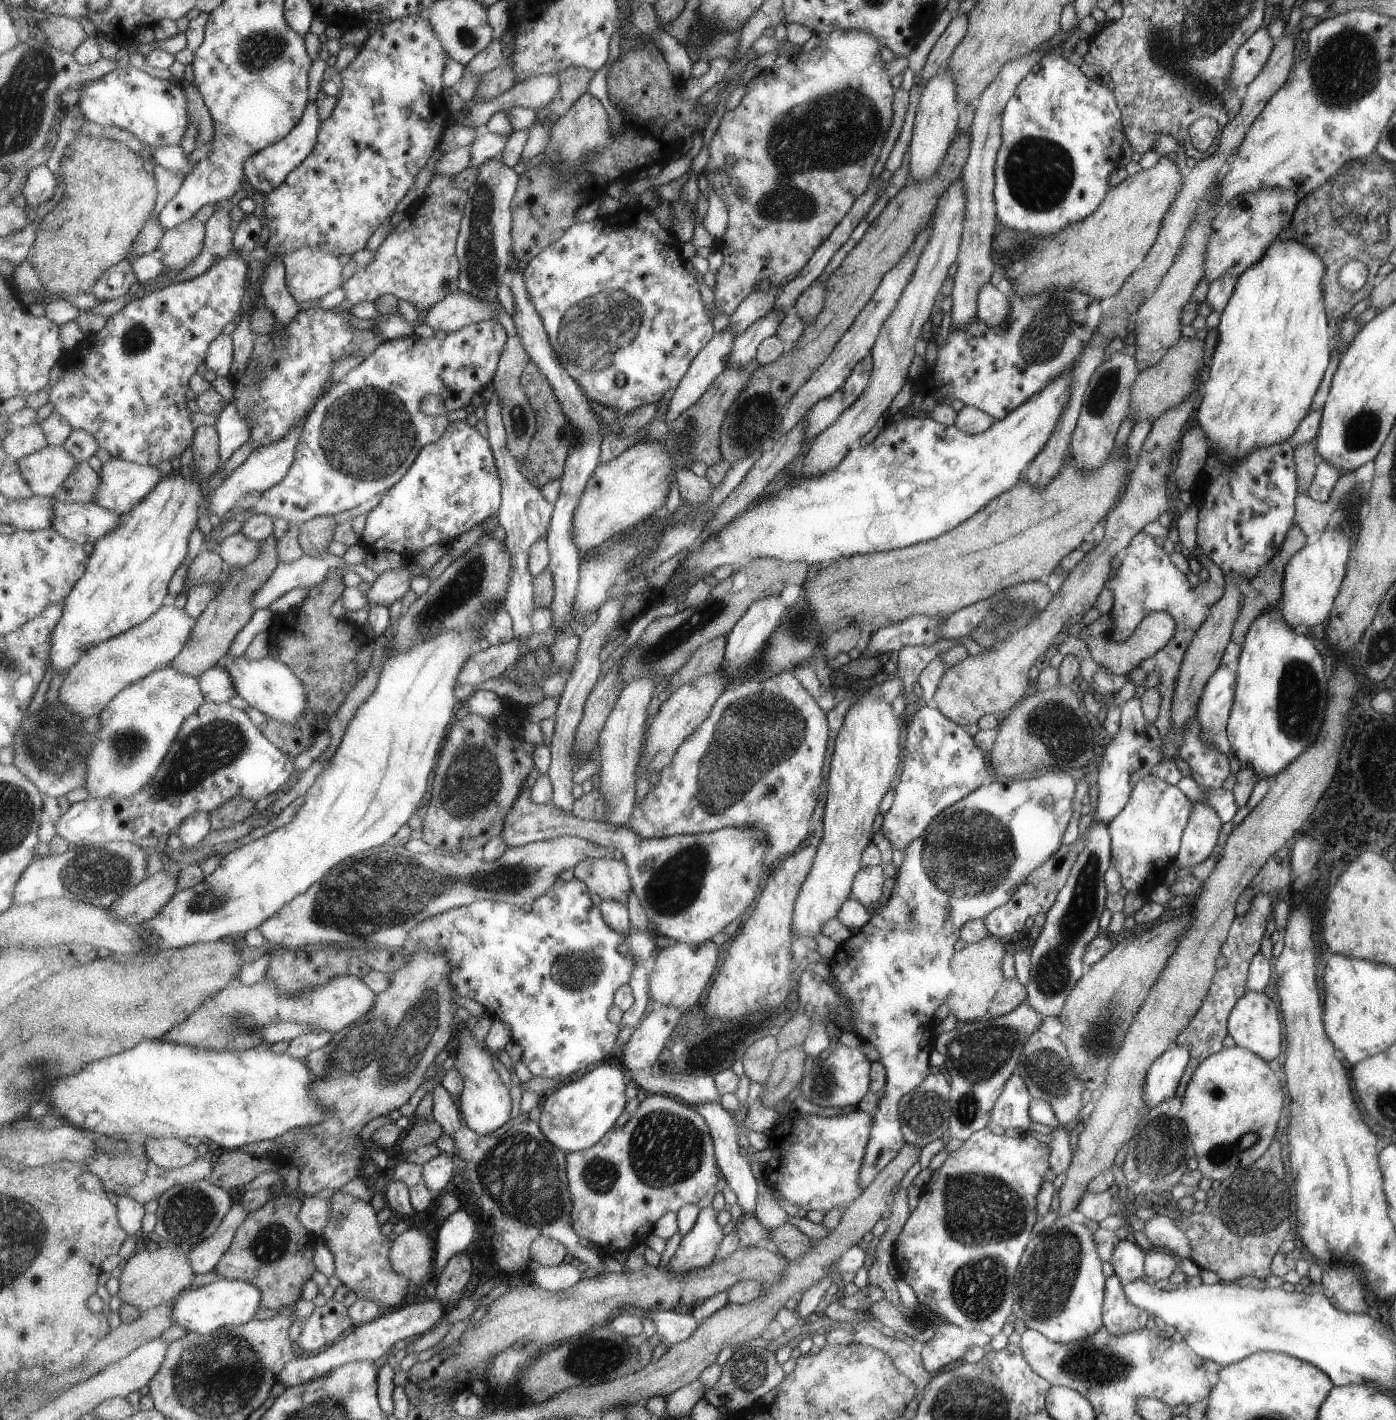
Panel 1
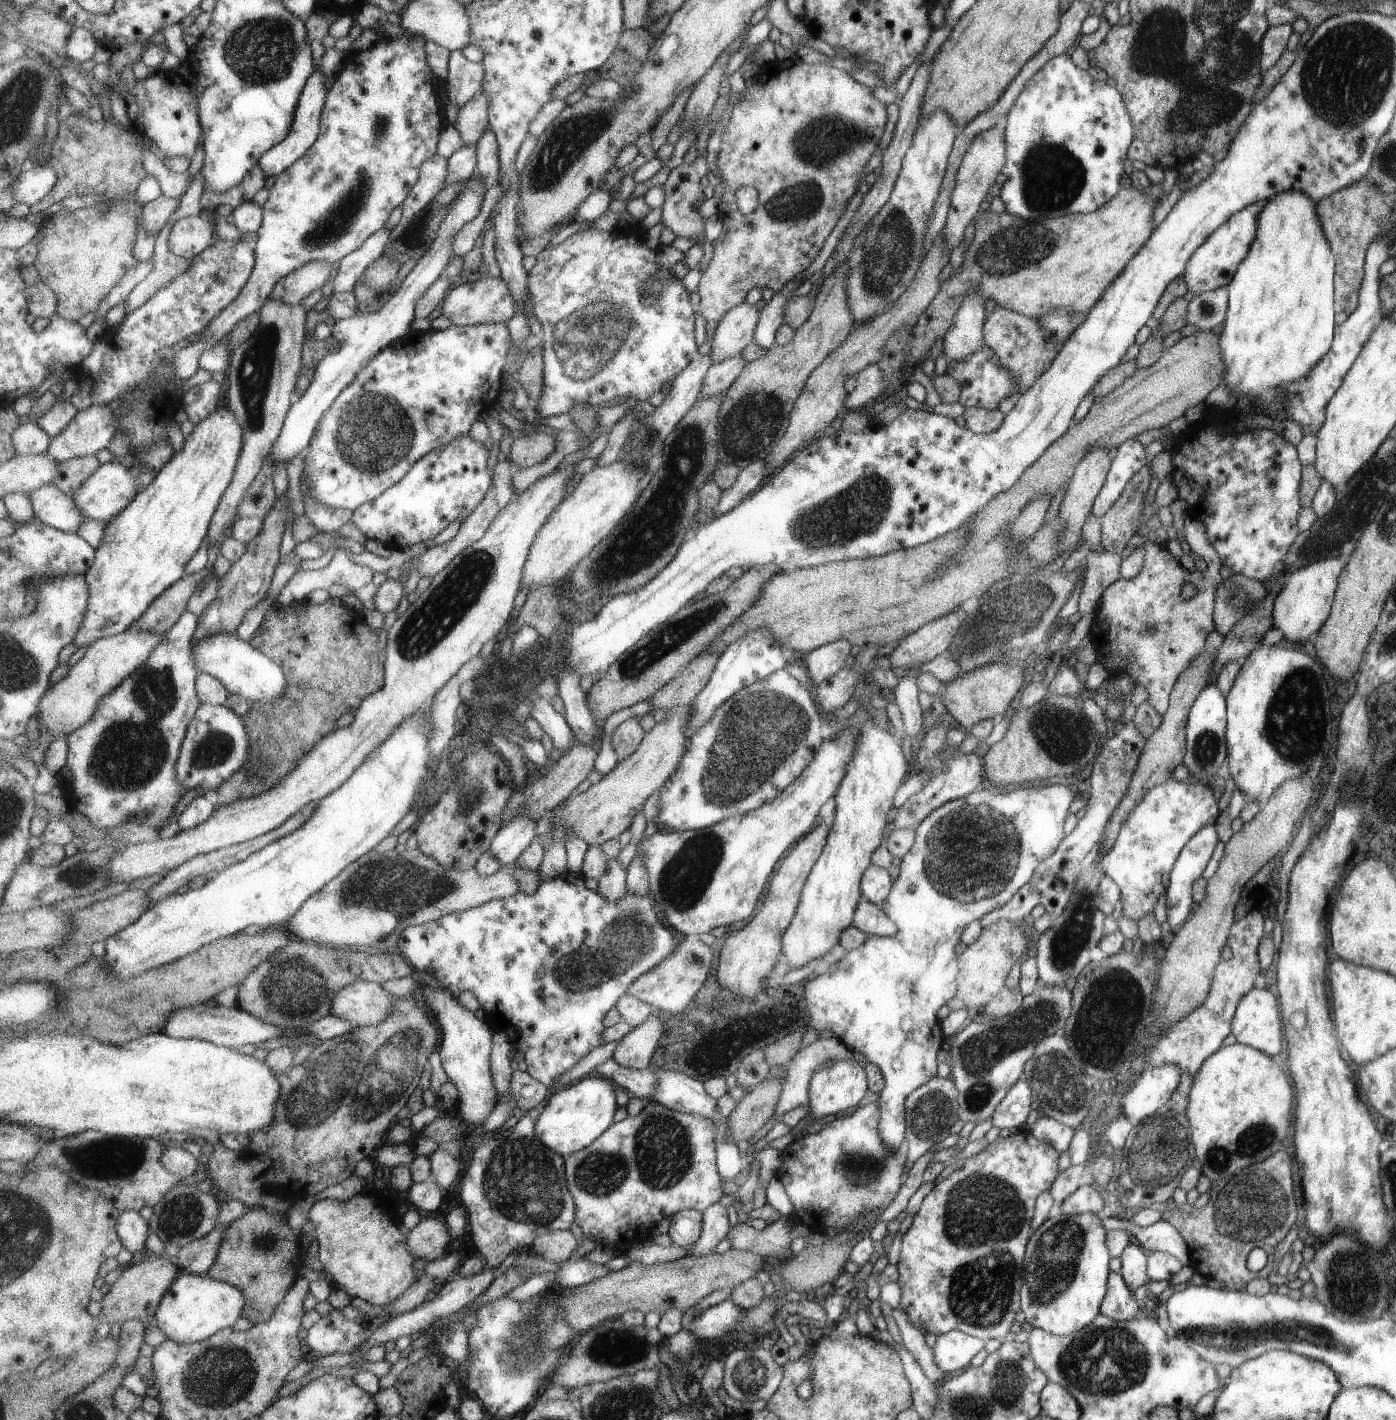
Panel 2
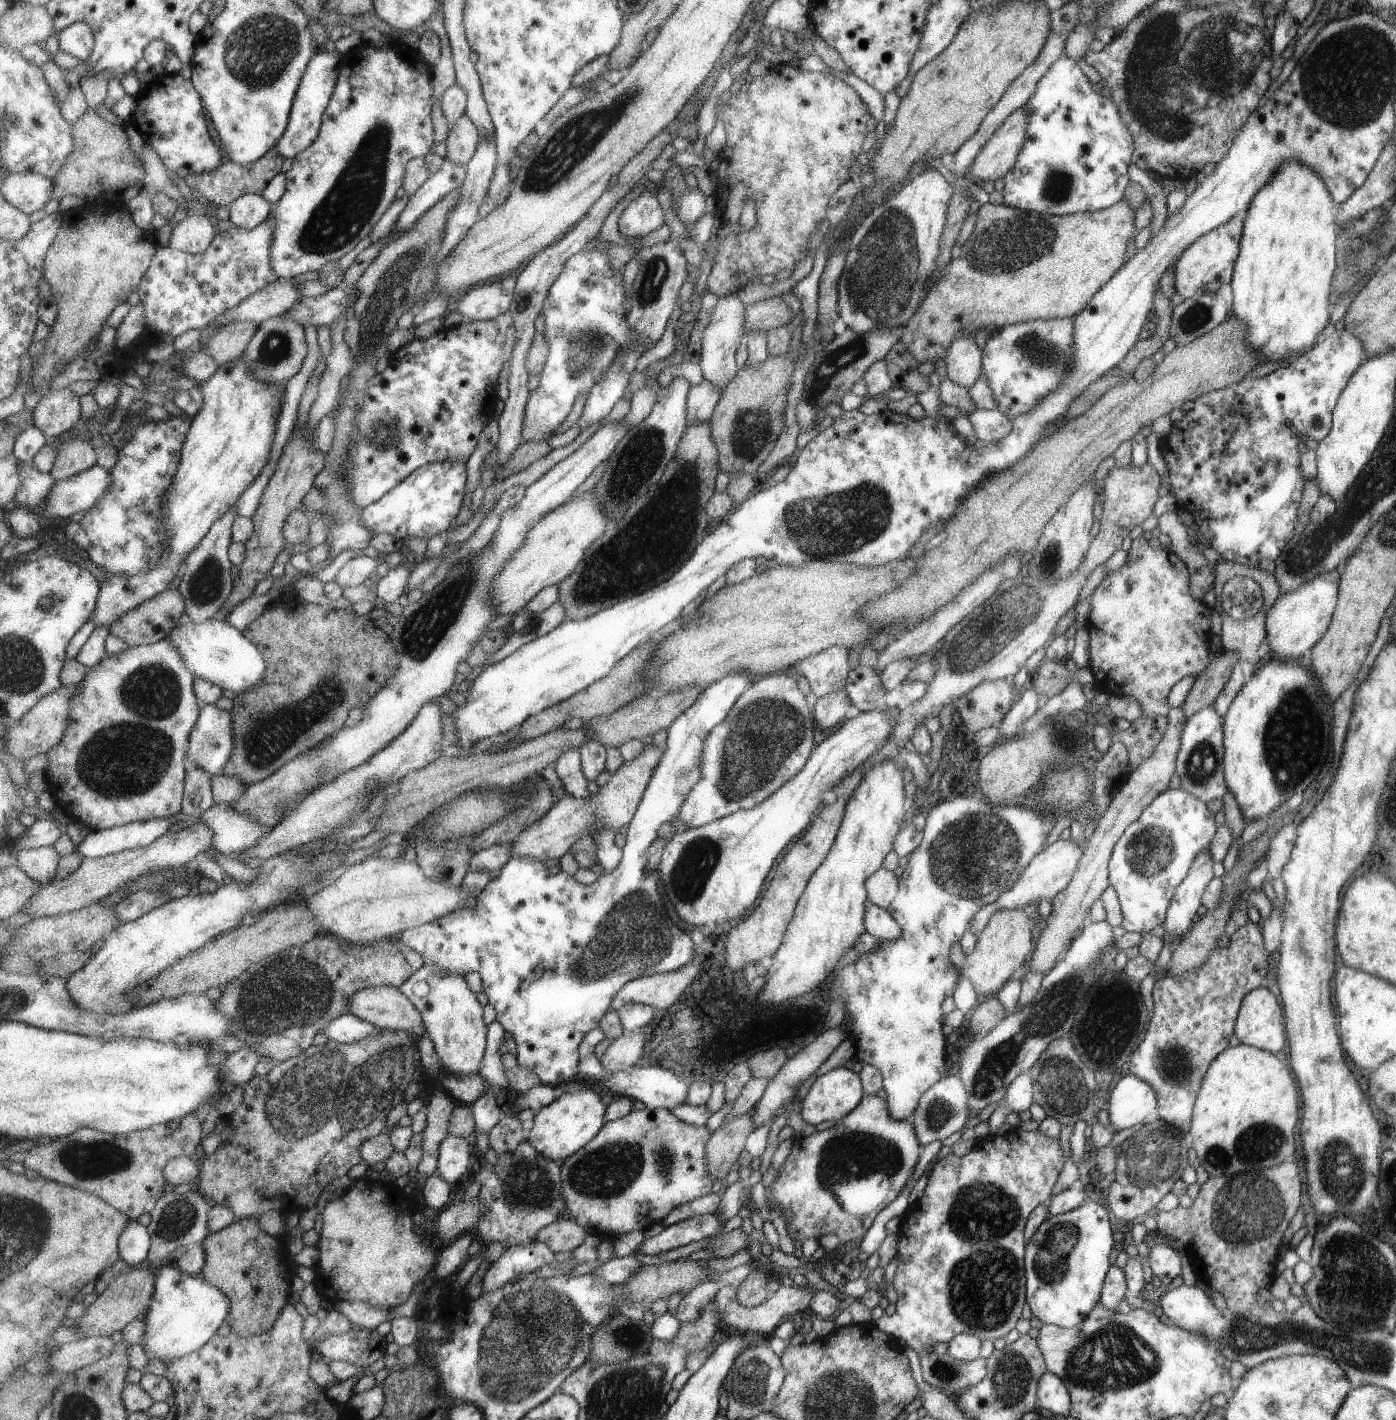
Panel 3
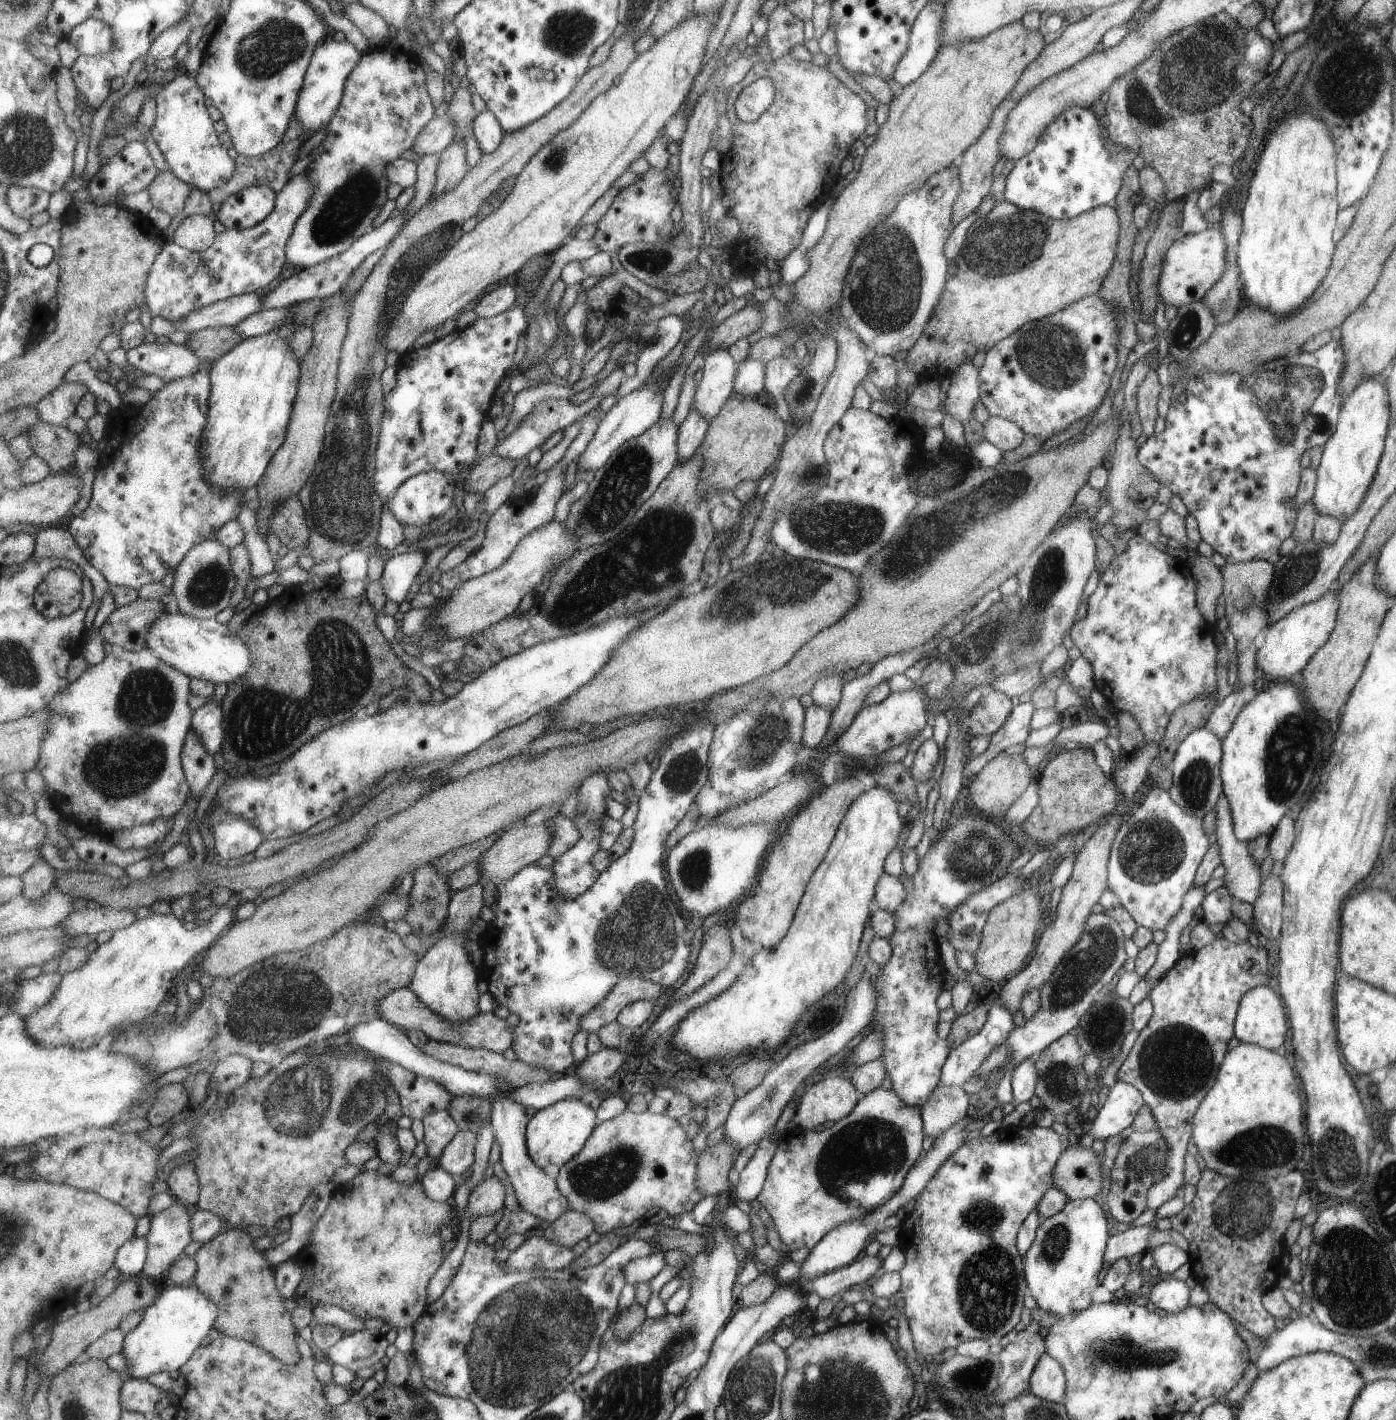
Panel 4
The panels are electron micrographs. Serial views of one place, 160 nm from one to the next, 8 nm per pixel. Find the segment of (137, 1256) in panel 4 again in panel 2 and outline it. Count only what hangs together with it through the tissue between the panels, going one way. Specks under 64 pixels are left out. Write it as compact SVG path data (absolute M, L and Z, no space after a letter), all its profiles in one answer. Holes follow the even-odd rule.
M135 1210L120 1212L121 1217L118 1224L118 1234L123 1242L124 1248L131 1253L146 1254L147 1238L149 1238L150 1224L143 1220L143 1216Z

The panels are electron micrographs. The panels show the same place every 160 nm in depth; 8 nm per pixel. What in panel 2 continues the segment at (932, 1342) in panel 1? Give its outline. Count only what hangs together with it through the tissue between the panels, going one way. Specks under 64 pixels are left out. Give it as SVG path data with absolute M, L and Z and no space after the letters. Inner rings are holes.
M950 1331L936 1337L931 1348L934 1364L944 1374L952 1375L970 1365L970 1360L983 1350L985 1342L980 1339Z

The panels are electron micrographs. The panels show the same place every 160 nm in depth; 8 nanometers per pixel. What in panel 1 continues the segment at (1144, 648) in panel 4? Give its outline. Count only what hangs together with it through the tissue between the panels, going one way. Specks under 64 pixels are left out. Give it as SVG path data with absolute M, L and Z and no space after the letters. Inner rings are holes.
M1140 531L1131 538L1129 545L1120 554L1119 569L1104 583L1104 587L1113 593L1114 599L1111 610L1109 610L1111 630L1105 633L1113 642L1121 643L1127 640L1136 630L1137 624L1140 624L1141 620L1151 612L1166 612L1173 621L1173 632L1169 642L1153 656L1141 660L1138 665L1146 675L1153 672L1155 668L1161 674L1159 684L1156 685L1161 694L1161 702L1159 702L1157 718L1153 722L1160 737L1171 736L1173 690L1177 684L1184 653L1188 650L1188 646L1195 638L1201 624L1204 624L1205 616L1209 615L1209 608L1212 608L1213 604L1216 604L1217 600L1224 595L1224 574L1213 562L1203 558L1203 554L1199 554L1199 550L1195 550L1195 548L1196 546L1191 549L1192 556L1209 573L1209 578L1191 586L1187 578L1171 563L1163 548L1157 546L1153 538L1147 536L1145 532Z

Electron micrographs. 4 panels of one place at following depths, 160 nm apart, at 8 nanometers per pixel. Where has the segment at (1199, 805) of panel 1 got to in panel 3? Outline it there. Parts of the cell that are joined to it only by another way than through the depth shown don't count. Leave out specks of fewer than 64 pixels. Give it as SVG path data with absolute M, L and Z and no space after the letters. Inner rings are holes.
M1208 848L1197 852L1197 855L1193 856L1192 864L1189 864L1184 880L1181 880L1173 892L1163 923L1165 933L1171 934L1173 938L1180 940L1202 911L1201 896L1204 895L1209 880L1214 878L1212 864Z

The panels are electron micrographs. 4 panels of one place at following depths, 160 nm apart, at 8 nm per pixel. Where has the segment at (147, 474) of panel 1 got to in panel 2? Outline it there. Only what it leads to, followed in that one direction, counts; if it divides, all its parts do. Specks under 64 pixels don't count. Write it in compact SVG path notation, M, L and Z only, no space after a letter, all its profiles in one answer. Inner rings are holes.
M104 463L72 498L91 519L109 521L119 515L139 494L139 482L131 468Z

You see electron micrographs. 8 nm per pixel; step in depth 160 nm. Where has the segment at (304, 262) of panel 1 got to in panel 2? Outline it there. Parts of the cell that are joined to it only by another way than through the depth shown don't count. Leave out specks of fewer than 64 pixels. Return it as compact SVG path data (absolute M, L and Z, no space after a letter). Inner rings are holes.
M327 260L305 262L305 266L299 266L297 270L289 272L289 275L277 284L270 299L275 298L285 304L299 304L311 292L325 287L333 277L334 271L331 271L331 262L327 262Z

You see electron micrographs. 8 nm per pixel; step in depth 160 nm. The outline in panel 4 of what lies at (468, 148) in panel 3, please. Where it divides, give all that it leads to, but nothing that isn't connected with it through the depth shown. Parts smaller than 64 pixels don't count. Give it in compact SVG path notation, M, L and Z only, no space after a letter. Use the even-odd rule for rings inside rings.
M455 140L448 148L443 150L443 158L439 162L439 180L437 188L434 188L434 196L447 194L455 189L455 186L465 178L472 169L467 164L467 154L465 154L464 140Z

